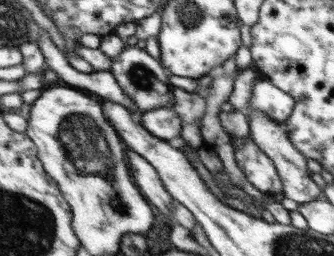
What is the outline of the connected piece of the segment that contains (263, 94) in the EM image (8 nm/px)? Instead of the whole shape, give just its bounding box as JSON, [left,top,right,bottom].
[245,77,296,122]

